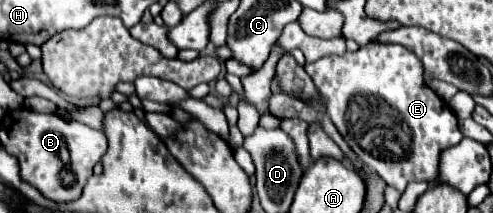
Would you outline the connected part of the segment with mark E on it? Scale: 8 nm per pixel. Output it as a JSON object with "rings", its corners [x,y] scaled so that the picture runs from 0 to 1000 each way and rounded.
{"rings":[[[740,211],[724,249],[704,239],[692,268],[623,296],[619,333],[659,455],[663,540],[692,643],[753,803],[809,906],[834,850],[882,850],[895,709],[939,653],[927,549],[886,437],[866,418],[850,277],[817,211]]]}

